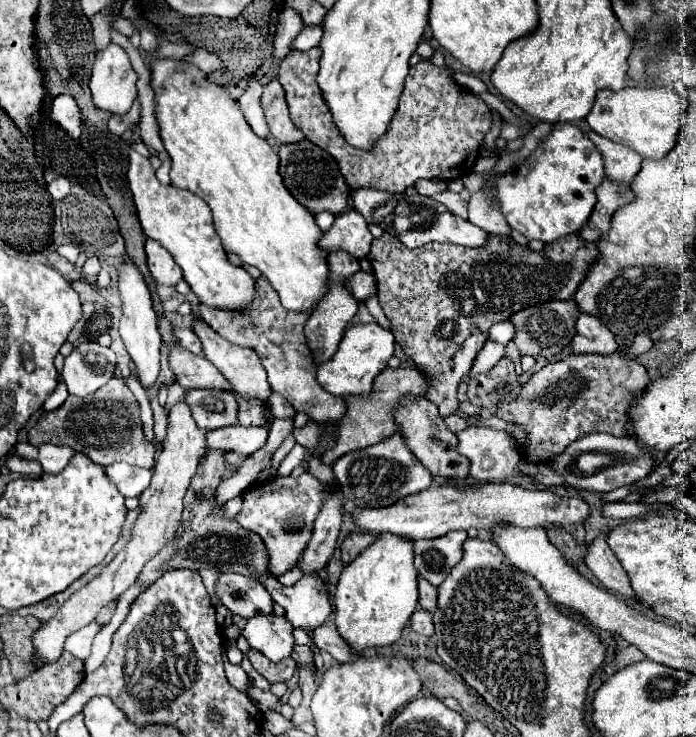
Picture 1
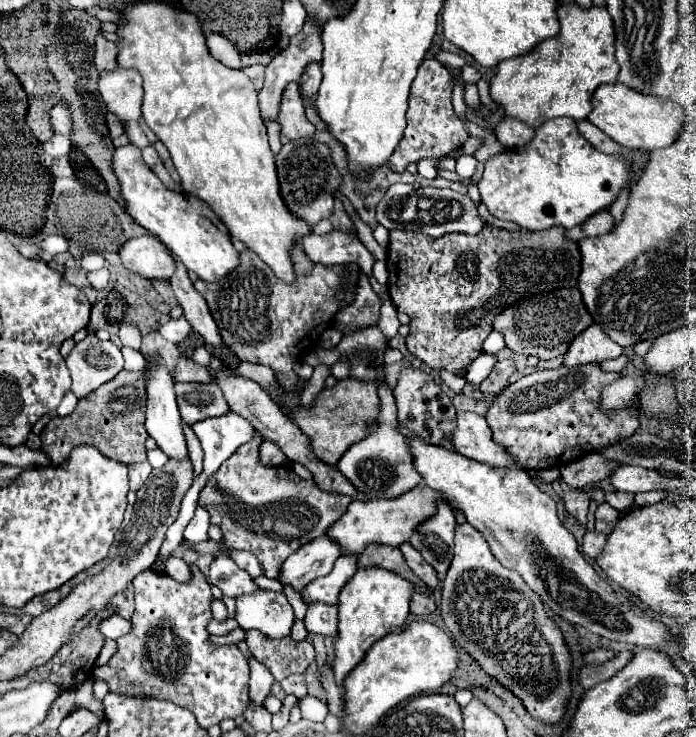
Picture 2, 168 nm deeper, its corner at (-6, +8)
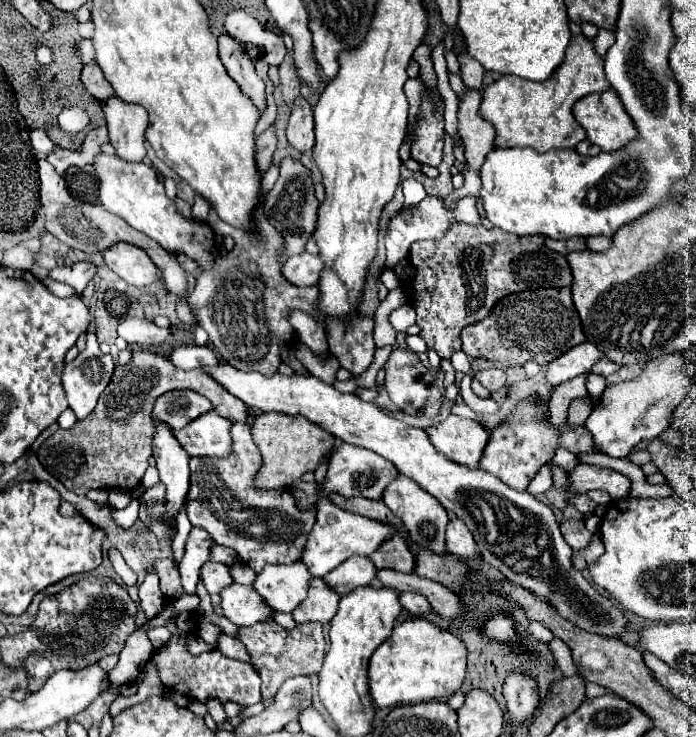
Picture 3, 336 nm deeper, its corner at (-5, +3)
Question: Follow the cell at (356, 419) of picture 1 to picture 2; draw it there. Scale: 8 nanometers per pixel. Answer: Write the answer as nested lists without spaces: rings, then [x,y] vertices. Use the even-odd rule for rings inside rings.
[[[342,379],[332,389],[322,389],[310,407],[282,407],[286,419],[290,419],[300,431],[310,439],[312,453],[316,459],[336,465],[344,451],[364,439],[370,433],[370,423],[378,419],[380,413],[380,399],[378,399],[378,385],[370,381],[358,381],[358,379]]]

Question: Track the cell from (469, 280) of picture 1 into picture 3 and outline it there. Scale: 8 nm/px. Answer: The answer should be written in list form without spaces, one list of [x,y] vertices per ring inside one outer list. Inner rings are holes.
[[[457,224],[439,240],[415,242],[409,250],[409,264],[415,270],[413,276],[399,280],[399,286],[407,294],[407,300],[417,312],[417,326],[421,328],[421,338],[427,342],[429,350],[435,350],[441,358],[451,358],[453,352],[461,350],[461,330],[477,320],[485,320],[497,300],[537,288],[565,288],[571,286],[571,266],[565,254],[553,252],[545,246],[545,236],[515,236],[503,232],[501,228],[483,228]]]

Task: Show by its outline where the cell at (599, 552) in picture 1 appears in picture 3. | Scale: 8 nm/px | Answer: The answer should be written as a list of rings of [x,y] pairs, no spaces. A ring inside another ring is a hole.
[[[569,520],[561,524],[561,534],[565,538],[565,542],[573,548],[573,550],[583,550],[589,546],[591,542],[591,532],[585,528],[583,520]]]

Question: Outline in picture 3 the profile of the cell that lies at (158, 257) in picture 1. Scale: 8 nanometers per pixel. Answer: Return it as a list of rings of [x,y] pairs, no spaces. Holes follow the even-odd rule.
[[[117,242],[103,250],[103,258],[105,264],[131,286],[145,288],[159,278],[159,270],[149,260],[149,254],[133,244]]]

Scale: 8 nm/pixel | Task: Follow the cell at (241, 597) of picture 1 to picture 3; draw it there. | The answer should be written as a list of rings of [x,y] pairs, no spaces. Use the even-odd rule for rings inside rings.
[[[205,562],[201,566],[201,578],[209,594],[219,594],[221,588],[227,588],[233,584],[233,578],[229,574],[227,564],[217,564],[217,562]]]

